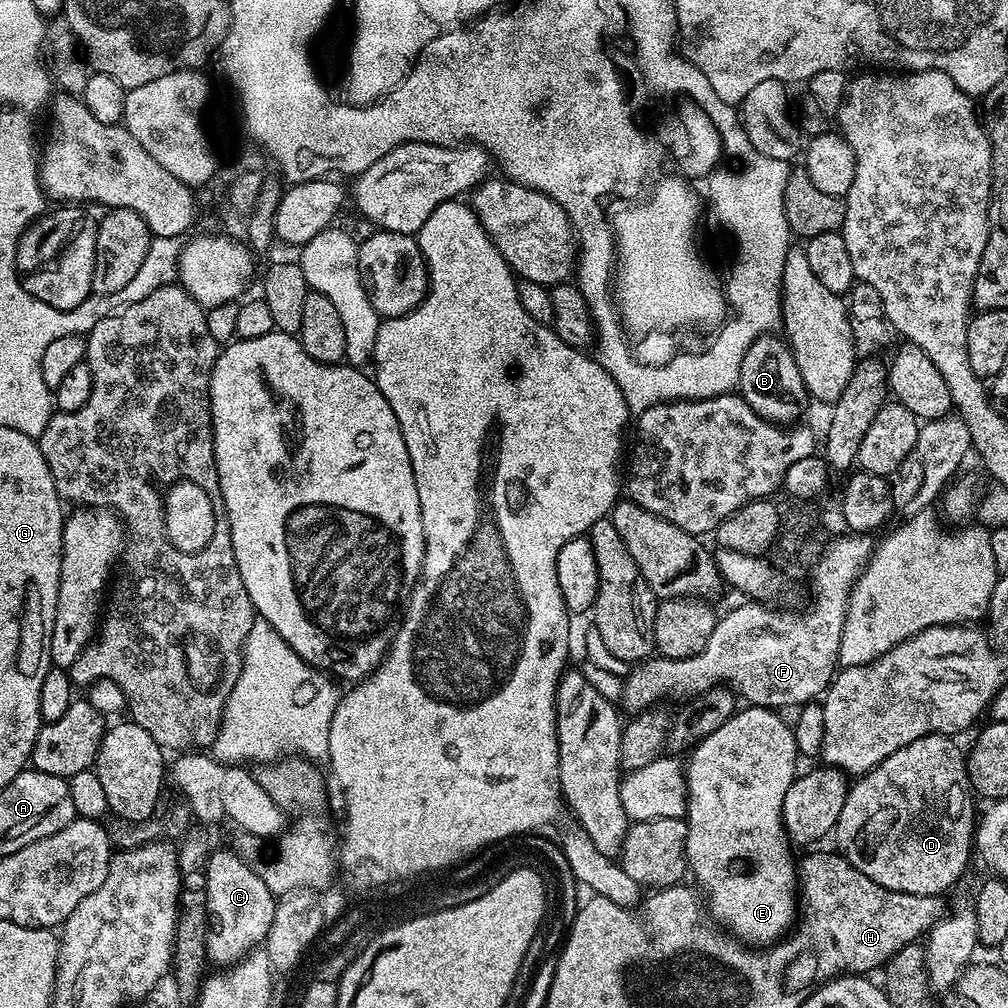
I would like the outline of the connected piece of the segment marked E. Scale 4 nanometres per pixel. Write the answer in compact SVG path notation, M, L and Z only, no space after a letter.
M744 706L736 710L724 725L719 726L718 730L705 737L696 747L691 749L689 760L686 760L687 775L687 796L688 805L686 813L686 823L688 833L686 834L686 856L688 858L688 872L690 876L700 883L699 891L703 893L706 899L706 910L712 914L717 925L720 925L727 933L736 935L745 943L752 946L769 946L775 944L793 927L794 921L798 916L798 864L794 859L792 861L793 849L790 847L790 841L784 830L784 799L786 790L790 790L792 781L798 775L796 769L796 760L798 753L794 734L789 721L784 721L779 711L770 708L758 708L755 706Z

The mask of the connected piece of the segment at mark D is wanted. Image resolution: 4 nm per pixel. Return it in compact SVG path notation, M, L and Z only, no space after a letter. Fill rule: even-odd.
M923 736L914 742L910 742L910 746L902 746L902 750L894 750L894 754L890 754L890 758L886 758L876 768L865 772L849 787L848 797L842 806L842 814L838 814L838 822L834 829L834 837L840 845L839 851L848 859L851 864L858 870L862 870L862 874L866 874L866 878L870 878L874 882L878 882L878 886L886 886L886 890L894 890L902 894L922 894L923 896L944 896L947 888L952 888L964 876L964 871L968 868L968 859L974 856L974 837L976 835L978 823L978 810L976 812L976 804L972 801L974 797L974 789L968 780L968 762L965 753L960 753L960 748L956 745L957 741L951 736Z

